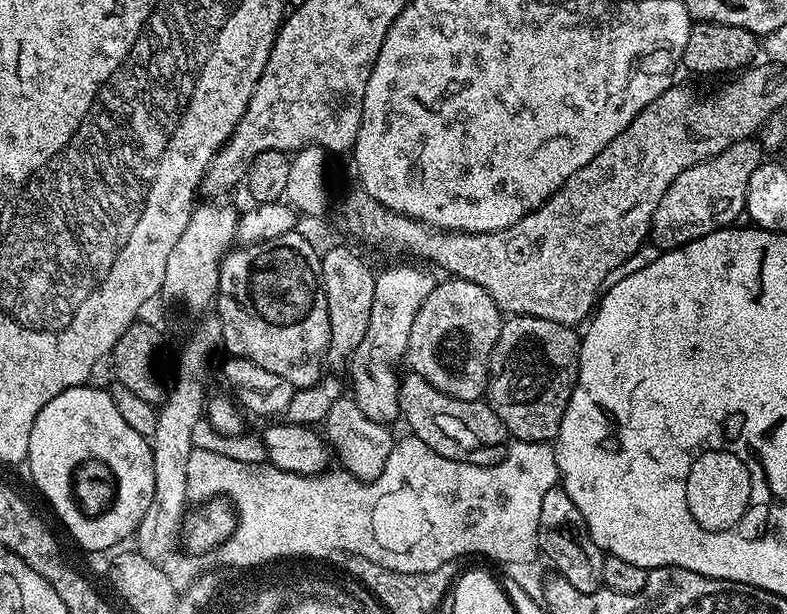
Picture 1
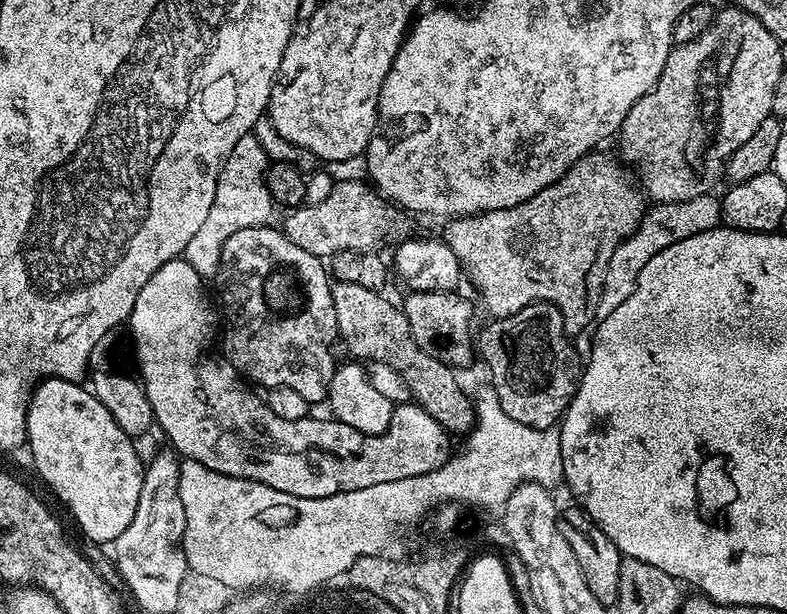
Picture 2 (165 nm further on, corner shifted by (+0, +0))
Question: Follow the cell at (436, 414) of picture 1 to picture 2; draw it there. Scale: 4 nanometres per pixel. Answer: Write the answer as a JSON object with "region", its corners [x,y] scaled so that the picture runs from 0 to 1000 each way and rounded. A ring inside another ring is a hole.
{"region":[[[427,456],[421,467],[424,485],[424,518],[429,518],[431,552],[452,578],[449,581],[457,590],[469,586],[490,590],[490,596],[498,596],[511,612],[511,622],[516,622],[524,651],[532,658],[536,668],[541,668],[541,674],[546,674],[546,681],[551,681],[551,687],[557,687],[571,707],[598,705],[605,687],[605,658],[601,647],[595,645],[582,629],[581,607],[577,604],[576,594],[564,593],[557,583],[541,577],[541,570],[536,570],[536,564],[531,564],[531,557],[526,557],[526,544],[521,544],[521,524],[516,524],[512,500],[503,497],[502,502],[490,484],[483,482],[488,479],[479,471],[466,469],[450,459]]]}

